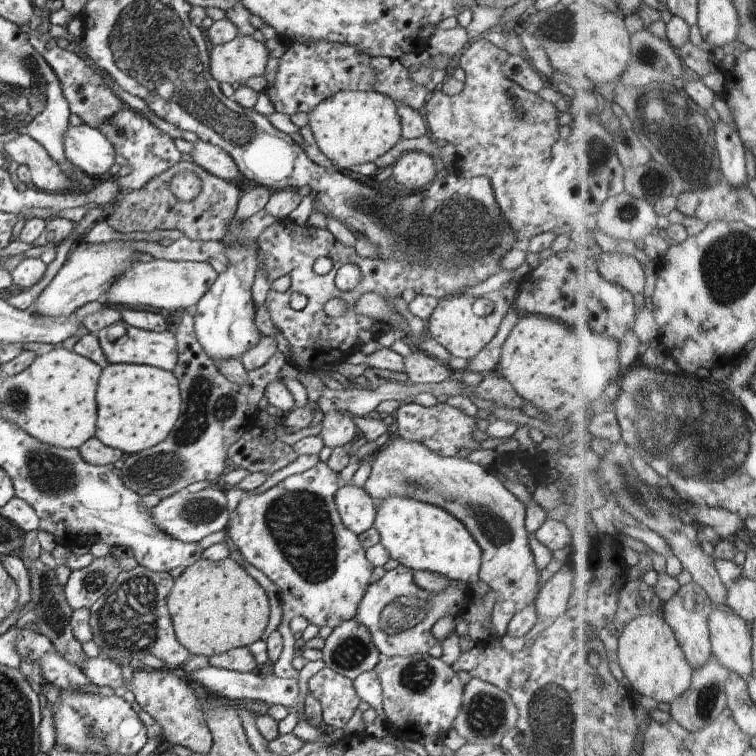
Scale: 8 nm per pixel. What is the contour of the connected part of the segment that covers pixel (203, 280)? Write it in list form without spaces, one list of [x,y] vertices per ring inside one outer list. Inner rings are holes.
[[[155,259],[134,262],[124,274],[120,274],[110,290],[100,299],[107,305],[130,306],[130,308],[152,308],[152,310],[175,310],[179,313],[193,311],[196,304],[218,276],[215,268],[207,261],[167,261]]]

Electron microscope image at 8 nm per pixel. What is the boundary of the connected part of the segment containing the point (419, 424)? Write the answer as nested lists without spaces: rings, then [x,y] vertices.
[[[407,403],[396,409],[393,429],[394,433],[404,440],[420,442],[442,456],[456,456],[462,448],[472,451],[480,448],[482,442],[473,438],[473,432],[478,428],[476,419],[447,403],[438,403],[430,407]]]

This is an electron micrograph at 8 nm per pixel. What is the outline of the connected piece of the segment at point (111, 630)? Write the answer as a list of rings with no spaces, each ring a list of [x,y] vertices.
[[[140,565],[116,576],[104,596],[89,608],[92,640],[100,648],[101,656],[119,662],[122,658],[131,661],[152,655],[164,662],[166,670],[181,670],[191,654],[178,642],[166,604],[174,580],[169,573],[154,572]]]

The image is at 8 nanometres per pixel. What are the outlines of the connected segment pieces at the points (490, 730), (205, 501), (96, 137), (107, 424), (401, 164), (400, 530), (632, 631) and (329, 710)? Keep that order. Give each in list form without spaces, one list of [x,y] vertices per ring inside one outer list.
[[[472,678],[464,684],[464,700],[460,712],[454,722],[456,732],[465,738],[467,743],[482,746],[484,752],[489,752],[501,746],[502,737],[506,736],[518,722],[518,708],[512,698],[512,693],[498,688],[480,678]]]
[[[206,488],[196,493],[189,493],[186,489],[182,489],[172,496],[160,499],[157,505],[150,508],[154,526],[164,534],[172,536],[174,540],[185,543],[197,543],[204,536],[226,528],[229,515],[226,495],[216,488]]]
[[[81,123],[68,127],[64,134],[66,158],[86,172],[88,176],[100,176],[115,163],[116,150],[100,129]]]
[[[128,363],[109,364],[102,369],[95,399],[97,402],[95,437],[106,446],[119,449],[125,456],[136,455],[137,452],[162,442],[178,422],[182,406],[179,382],[173,372],[152,365]]]
[[[419,150],[402,153],[401,158],[393,164],[393,178],[410,192],[427,188],[436,178],[438,171],[432,157],[433,155]]]
[[[388,496],[381,499],[376,509],[372,528],[380,536],[380,544],[386,548],[390,558],[412,570],[424,570],[445,576],[449,580],[460,580],[466,584],[476,583],[479,578],[482,550],[470,531],[440,506],[420,502],[406,496]]]
[[[663,613],[635,618],[613,645],[613,649],[631,687],[642,695],[671,704],[693,687],[696,668],[688,658],[676,629]]]
[[[328,667],[310,677],[308,690],[320,703],[324,722],[334,729],[344,728],[360,704],[353,681]]]

